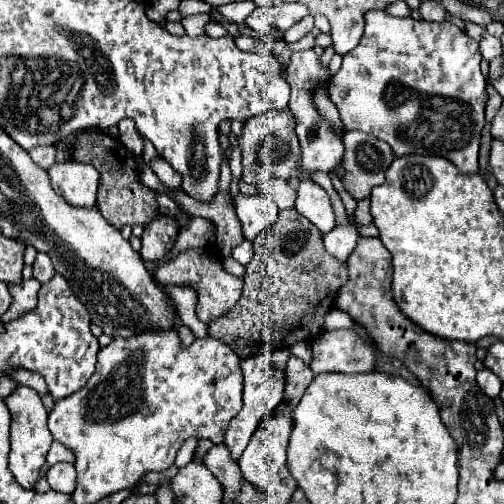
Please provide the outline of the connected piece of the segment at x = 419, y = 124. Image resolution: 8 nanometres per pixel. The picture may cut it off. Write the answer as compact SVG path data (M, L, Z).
M371 10L365 14L365 32L359 46L343 56L341 70L331 76L329 94L339 108L345 130L361 130L389 142L395 156L443 156L455 162L459 172L477 174L477 154L487 102L487 80L481 74L481 60L479 44L449 20L427 22L411 16L395 18L385 10Z

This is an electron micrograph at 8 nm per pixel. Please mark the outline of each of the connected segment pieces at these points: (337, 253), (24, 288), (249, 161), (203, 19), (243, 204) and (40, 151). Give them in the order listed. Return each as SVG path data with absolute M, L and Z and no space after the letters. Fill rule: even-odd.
M349 222L347 226L335 226L329 234L325 234L325 248L331 256L339 258L339 262L345 262L347 256L353 252L357 238L359 232L353 222Z
M29 278L29 280L23 280L21 284L11 284L9 286L9 292L13 296L13 304L11 304L11 310L7 310L7 314L3 314L1 322L9 322L9 320L15 320L19 318L23 312L29 312L31 308L37 306L37 294L39 294L39 288L41 288L41 282L35 280L35 278Z
M271 110L253 116L245 122L243 134L239 136L239 146L243 152L243 180L247 184L261 184L271 178L291 178L293 168L299 162L299 140L295 134L295 118L291 110Z
M197 14L197 16L183 18L181 24L183 24L183 28L185 28L185 32L187 32L189 36L199 36L199 34L203 34L203 26L205 26L209 20L211 20L209 14Z
M255 194L255 196L235 196L235 208L237 218L243 226L243 236L247 240L253 240L261 230L271 226L277 220L279 208L267 194Z
M37 146L37 148L31 150L29 154L31 154L33 162L35 162L37 166L45 168L45 170L55 162L55 148L53 148L53 146Z

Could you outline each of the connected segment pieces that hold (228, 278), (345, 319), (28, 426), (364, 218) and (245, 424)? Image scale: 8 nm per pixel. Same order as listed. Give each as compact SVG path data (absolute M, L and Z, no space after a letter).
M189 248L179 252L175 258L159 264L153 272L155 280L163 286L189 286L197 292L197 316L201 322L209 324L215 318L225 316L239 300L243 292L243 278L229 274L223 268L219 256L215 256L209 248Z
M331 308L327 314L325 314L325 328L327 330L333 330L333 328L351 328L351 324L355 324L351 320L351 316L339 308Z
M19 386L15 388L13 394L9 394L7 398L3 398L5 406L11 412L11 454L9 454L9 470L13 472L15 480L23 486L23 488L33 488L33 484L39 478L39 468L45 464L45 454L51 448L51 432L47 428L47 410L39 398L39 394L35 394L35 390L27 388L27 386Z
M365 198L365 200L359 200L357 202L357 210L355 210L355 218L359 224L373 224L373 218L371 218L371 212L369 212L369 204L371 200Z
M277 350L275 354L265 354L265 356L247 356L241 360L241 372L243 372L243 408L239 410L239 414L229 422L229 428L225 432L225 440L223 444L229 448L231 452L231 458L237 462L239 456L243 454L245 446L249 444L253 432L257 430L257 426L261 424L261 420L283 400L283 386L285 386L285 380L283 378L271 378L267 372L265 372L265 366L271 366L271 362L275 362L275 366L281 366L279 370L285 368L285 362L289 358L289 350Z

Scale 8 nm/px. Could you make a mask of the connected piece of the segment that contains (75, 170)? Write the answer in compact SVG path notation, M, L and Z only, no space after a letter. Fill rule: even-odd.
M69 160L47 170L53 190L73 206L93 208L97 202L99 172L91 164Z

